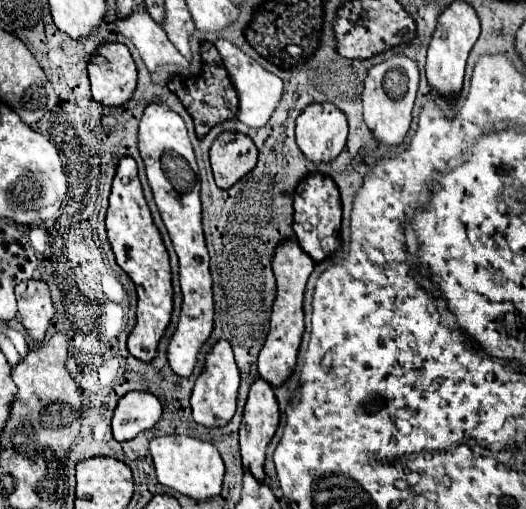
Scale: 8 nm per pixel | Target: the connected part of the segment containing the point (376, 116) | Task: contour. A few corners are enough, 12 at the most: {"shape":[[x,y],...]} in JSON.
{"shape":[[406,56],[370,68],[364,122],[376,142],[400,146],[418,92]]}

